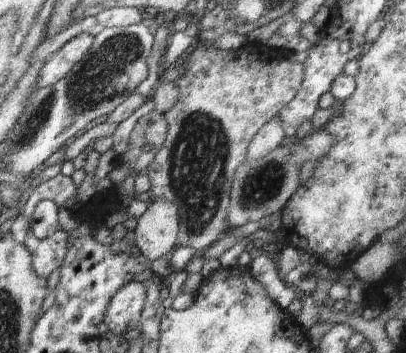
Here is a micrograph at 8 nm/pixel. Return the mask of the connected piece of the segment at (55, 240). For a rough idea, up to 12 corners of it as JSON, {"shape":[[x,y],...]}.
{"shape":[[28,232],[25,246],[36,275],[63,264],[67,234]]}

